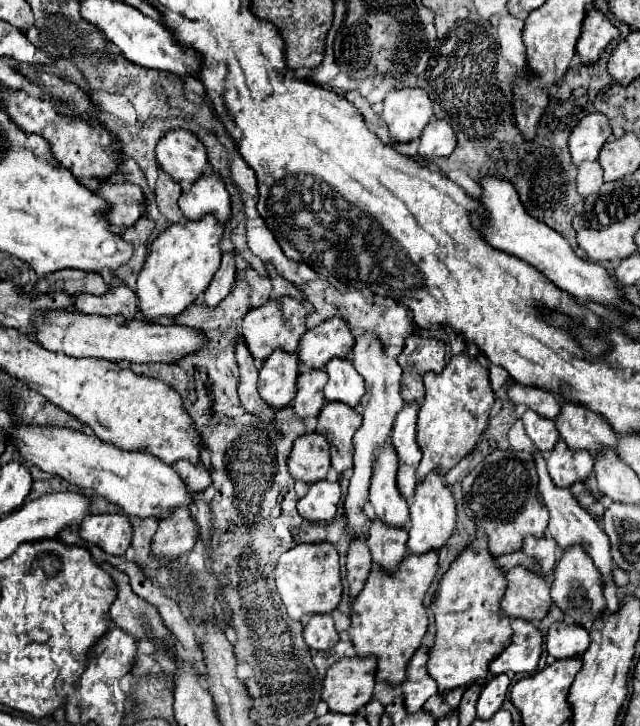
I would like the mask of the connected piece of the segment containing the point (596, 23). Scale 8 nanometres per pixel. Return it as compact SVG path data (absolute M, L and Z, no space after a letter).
M590 8L586 12L586 18L582 22L582 32L576 42L576 54L580 56L582 64L594 64L600 58L600 52L618 34L620 34L618 28L606 16L602 16L602 12Z

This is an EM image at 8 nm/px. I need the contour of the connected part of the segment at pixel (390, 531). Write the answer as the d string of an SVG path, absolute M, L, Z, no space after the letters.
M374 520L368 530L368 548L372 554L372 562L378 564L388 574L396 572L398 564L406 556L406 540L408 532L402 528L390 528L380 520Z

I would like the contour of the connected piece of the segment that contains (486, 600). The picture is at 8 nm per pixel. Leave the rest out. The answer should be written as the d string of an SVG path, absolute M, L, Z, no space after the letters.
M484 536L470 542L442 576L430 606L436 618L436 638L428 660L428 674L436 680L440 692L446 688L486 682L488 664L512 638L512 628L506 622L508 616L500 608L504 592L506 570L500 568L496 558L488 552L488 540Z

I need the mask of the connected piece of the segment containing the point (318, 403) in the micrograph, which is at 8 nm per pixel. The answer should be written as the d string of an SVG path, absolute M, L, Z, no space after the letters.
M304 370L298 374L298 392L294 398L294 412L300 418L318 416L324 406L324 386L328 382L328 374L324 370Z

